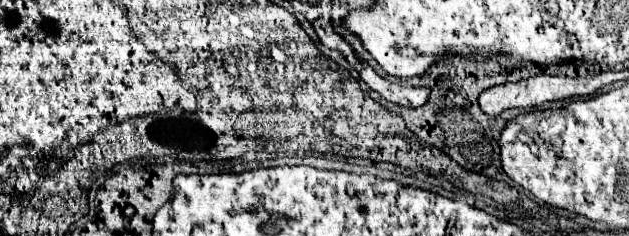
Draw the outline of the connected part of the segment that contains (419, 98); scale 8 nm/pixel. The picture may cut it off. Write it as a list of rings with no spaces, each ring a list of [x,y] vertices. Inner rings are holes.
[[[371,67],[371,91],[377,91],[385,101],[397,103],[401,107],[411,107],[411,109],[421,107],[429,97],[429,91],[423,87],[405,87],[405,85],[389,83],[387,79],[379,77],[373,71],[373,67]]]

